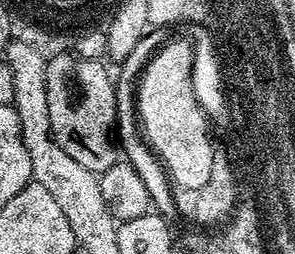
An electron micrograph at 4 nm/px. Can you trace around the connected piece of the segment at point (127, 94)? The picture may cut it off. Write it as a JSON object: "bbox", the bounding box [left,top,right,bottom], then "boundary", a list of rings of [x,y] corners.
{"bbox":[115,29,176,221],"boundary":[[[152,29],[142,37],[142,41],[138,41],[138,45],[134,45],[134,49],[130,49],[130,53],[119,64],[120,76],[115,76],[116,84],[116,126],[115,134],[118,136],[118,147],[122,152],[126,162],[133,166],[138,175],[142,179],[146,190],[149,194],[151,210],[155,214],[161,215],[163,219],[172,221],[176,215],[176,199],[172,196],[174,192],[173,184],[170,182],[168,172],[165,171],[163,163],[156,157],[156,152],[148,146],[141,128],[138,126],[138,80],[144,73],[153,55],[169,42],[170,35],[164,29]]]}

